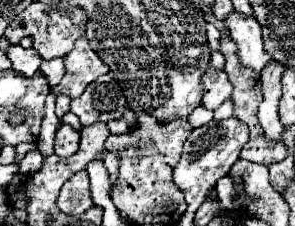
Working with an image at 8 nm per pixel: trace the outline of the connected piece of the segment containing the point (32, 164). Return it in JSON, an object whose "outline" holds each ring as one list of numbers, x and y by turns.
{"outline":[[30,151,30,153,26,153,26,157,18,163,18,167,20,167,20,173,22,173,22,175,30,177,30,175,38,173,38,169,42,167,42,163,44,163,44,157,40,155,40,151]]}

